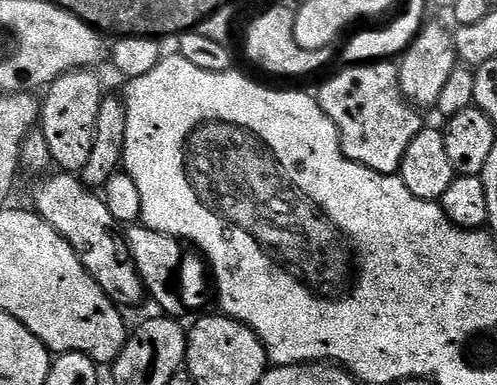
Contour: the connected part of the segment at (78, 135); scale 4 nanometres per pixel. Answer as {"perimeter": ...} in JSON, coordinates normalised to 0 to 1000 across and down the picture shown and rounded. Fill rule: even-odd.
{"perimeter":[[[183,179],[143,182],[95,226],[80,278],[78,335],[101,371],[101,405],[123,444],[157,447],[173,436],[181,392],[189,384],[189,319],[197,314],[197,281],[205,236],[201,213]]]}

